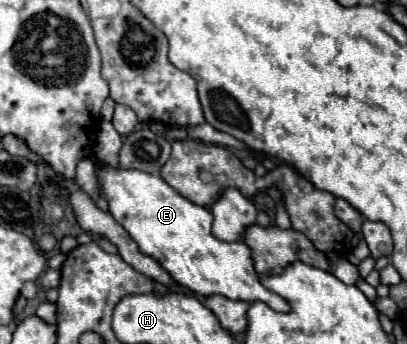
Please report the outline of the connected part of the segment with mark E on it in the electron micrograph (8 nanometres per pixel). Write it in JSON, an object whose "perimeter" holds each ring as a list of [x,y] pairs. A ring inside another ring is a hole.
{"perimeter":[[[95,165],[95,177],[99,185],[99,195],[107,201],[109,213],[115,217],[115,221],[131,235],[131,239],[139,245],[139,251],[143,255],[153,257],[171,277],[177,281],[181,287],[207,297],[213,293],[225,295],[229,299],[239,299],[239,301],[265,301],[271,309],[275,311],[289,311],[289,303],[283,297],[277,297],[273,291],[265,289],[259,281],[257,271],[253,269],[253,261],[249,261],[249,249],[245,249],[243,241],[227,243],[219,241],[217,237],[211,235],[211,223],[213,215],[209,209],[191,203],[189,199],[181,197],[171,185],[167,185],[161,177],[149,175],[145,171],[133,171],[133,169],[121,169],[121,167],[111,167],[111,165]]]}

